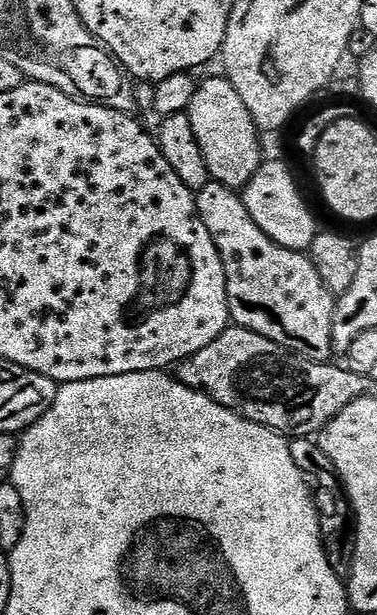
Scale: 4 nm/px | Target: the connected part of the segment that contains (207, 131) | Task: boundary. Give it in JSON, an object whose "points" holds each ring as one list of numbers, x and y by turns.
{"points":[[225,77,202,79,197,84,188,114,192,121,192,133,196,133,211,180,231,189,242,189,252,181,264,162,262,143,258,140,260,132,252,121,252,113,248,113,248,105,240,101,240,93,236,93,233,85]]}

